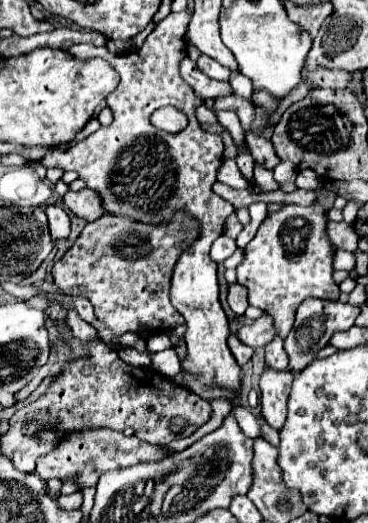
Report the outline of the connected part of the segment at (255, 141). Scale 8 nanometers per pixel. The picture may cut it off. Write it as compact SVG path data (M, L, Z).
M253 130L245 132L245 140L247 140L247 146L249 146L253 158L255 158L259 164L263 164L265 168L275 168L275 166L281 162L281 160L277 160L277 154L273 152L271 140L267 140L267 138L255 134Z

